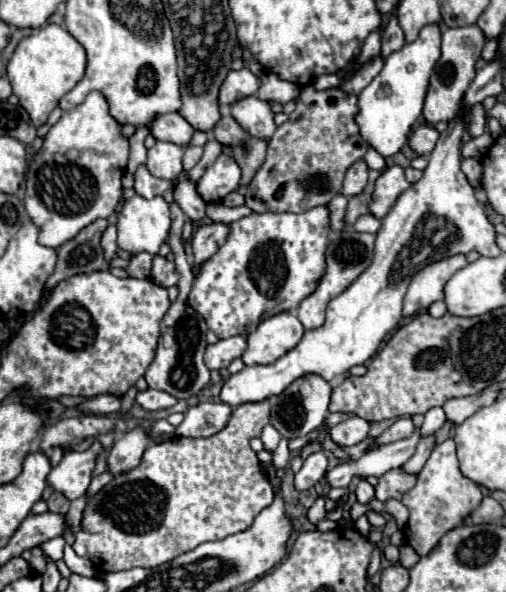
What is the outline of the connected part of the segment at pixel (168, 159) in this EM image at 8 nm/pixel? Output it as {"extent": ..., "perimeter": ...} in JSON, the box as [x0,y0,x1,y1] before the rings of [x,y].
{"extent":[146,142,184,180],"perimeter":[[[156,142],[148,150],[146,168],[156,178],[176,180],[176,176],[182,172],[182,150],[184,148],[174,146],[172,142]]]}

